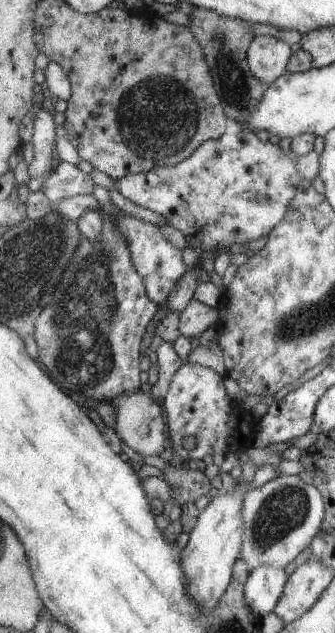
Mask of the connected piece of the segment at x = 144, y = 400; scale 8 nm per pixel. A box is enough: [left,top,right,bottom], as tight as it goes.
[110,392,164,457]

